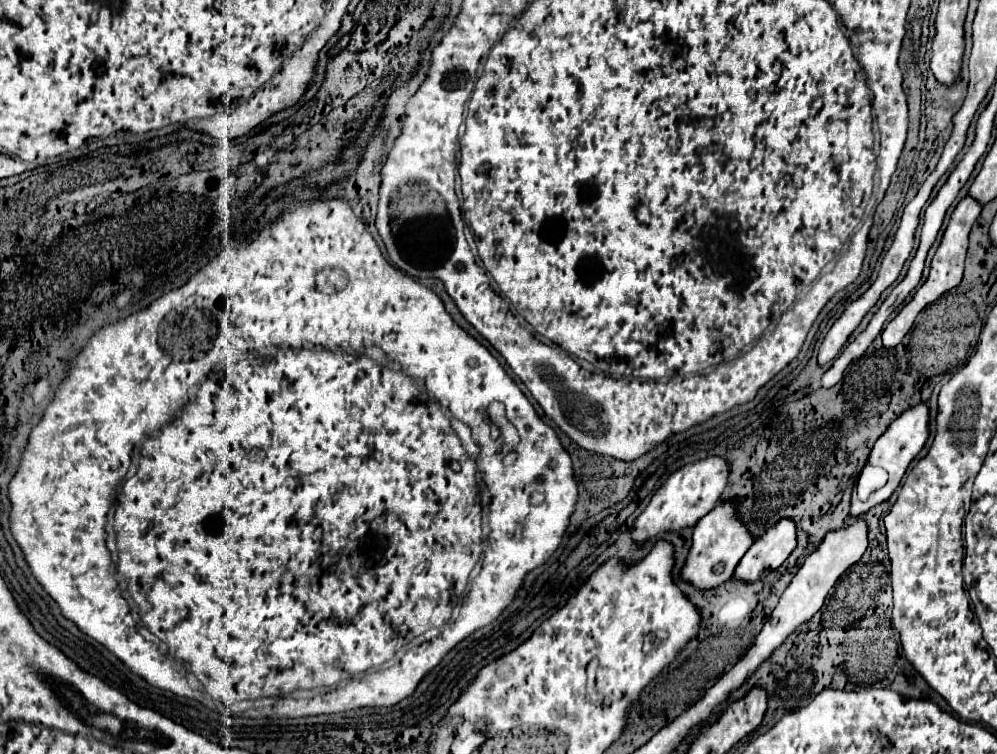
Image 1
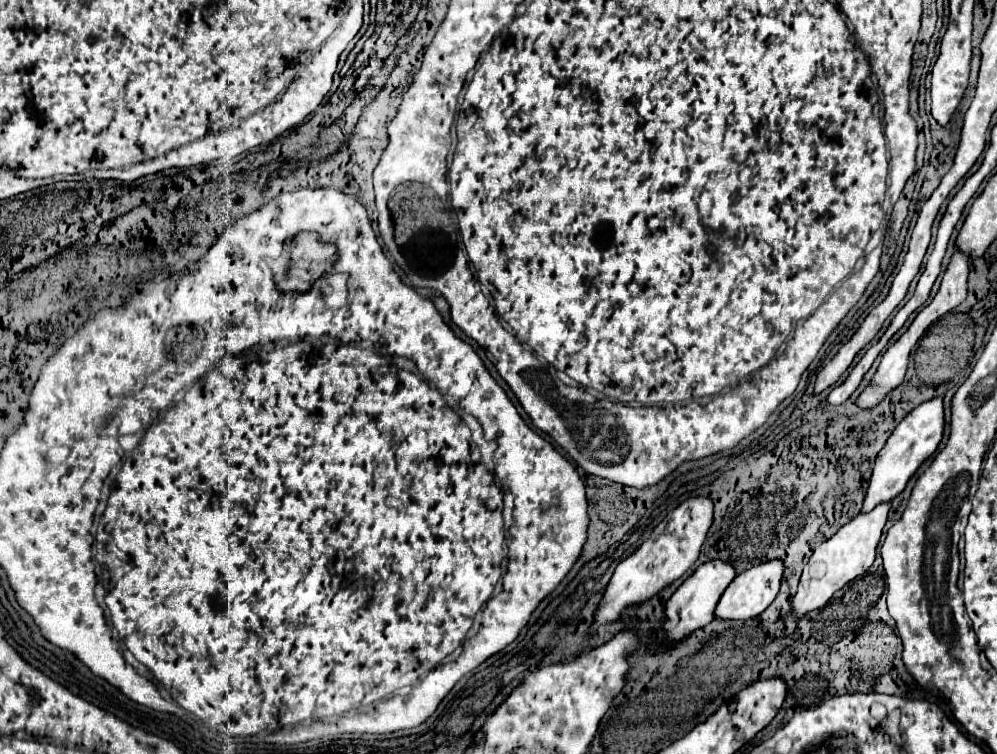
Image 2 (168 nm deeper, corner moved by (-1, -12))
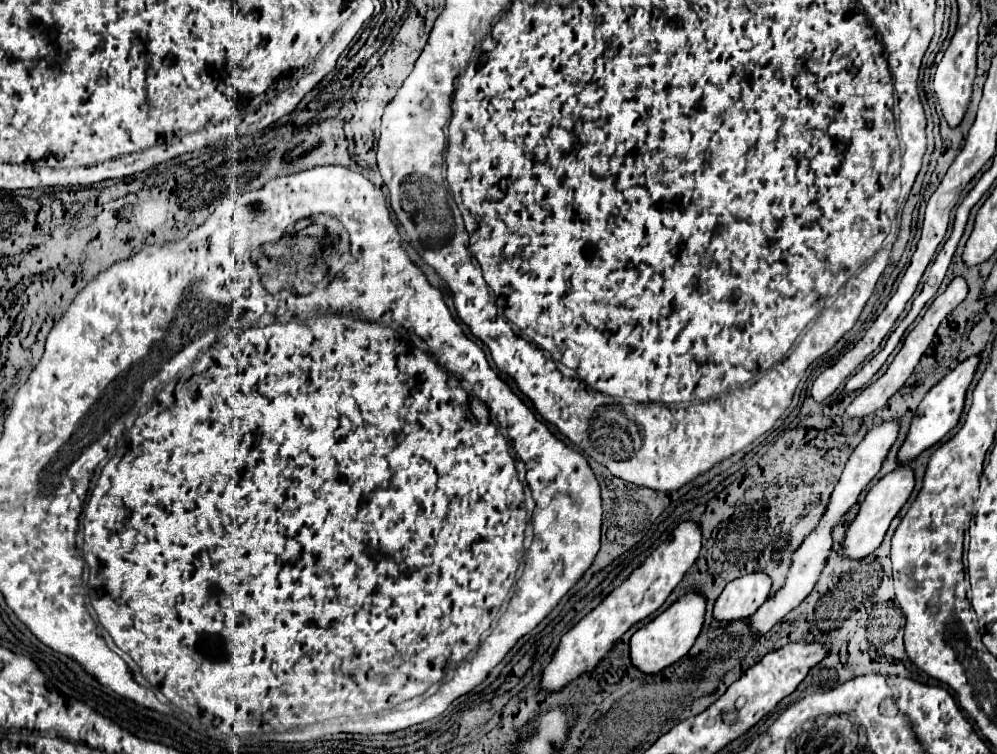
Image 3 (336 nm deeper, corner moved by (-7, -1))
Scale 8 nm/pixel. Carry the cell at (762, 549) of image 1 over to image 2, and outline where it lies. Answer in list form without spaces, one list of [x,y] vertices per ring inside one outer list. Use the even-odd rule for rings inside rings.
[[[772,560],[772,562],[754,566],[742,574],[738,574],[730,582],[730,586],[724,590],[724,594],[716,606],[714,618],[718,618],[718,620],[750,620],[750,618],[756,618],[776,598],[778,588],[780,588],[780,578],[782,578],[782,562],[780,560]]]

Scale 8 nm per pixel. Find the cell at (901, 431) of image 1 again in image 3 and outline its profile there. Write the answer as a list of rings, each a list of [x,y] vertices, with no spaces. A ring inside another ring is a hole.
[[[968,357],[964,363],[960,363],[954,371],[950,371],[938,385],[934,385],[926,393],[926,397],[922,399],[922,403],[918,405],[918,409],[914,413],[914,419],[910,423],[910,431],[906,435],[906,441],[898,449],[898,465],[900,467],[912,463],[922,451],[926,451],[928,447],[938,443],[944,435],[950,433],[952,427],[956,427],[956,423],[958,423],[960,415],[962,415],[962,409],[964,409],[966,389],[968,389],[970,381],[972,381],[976,365],[978,365],[978,357]]]

